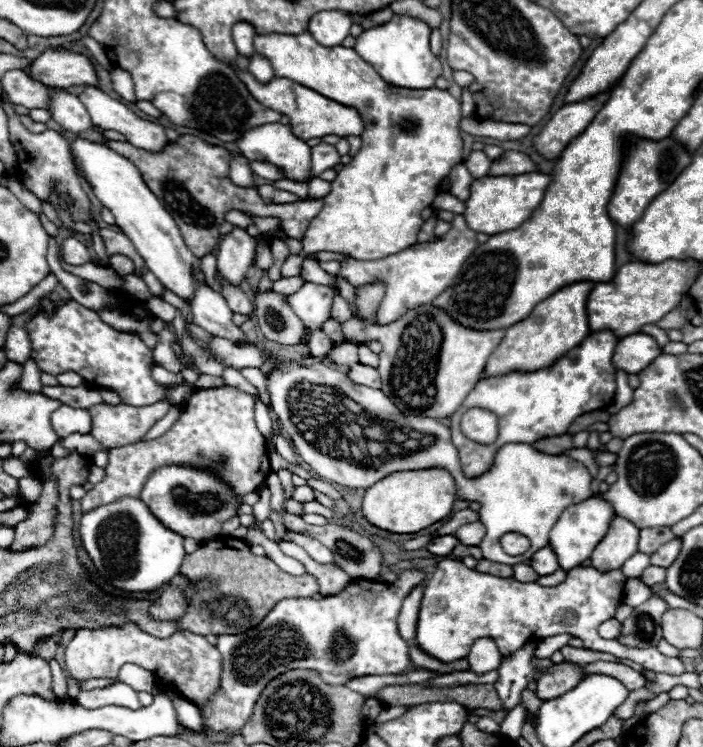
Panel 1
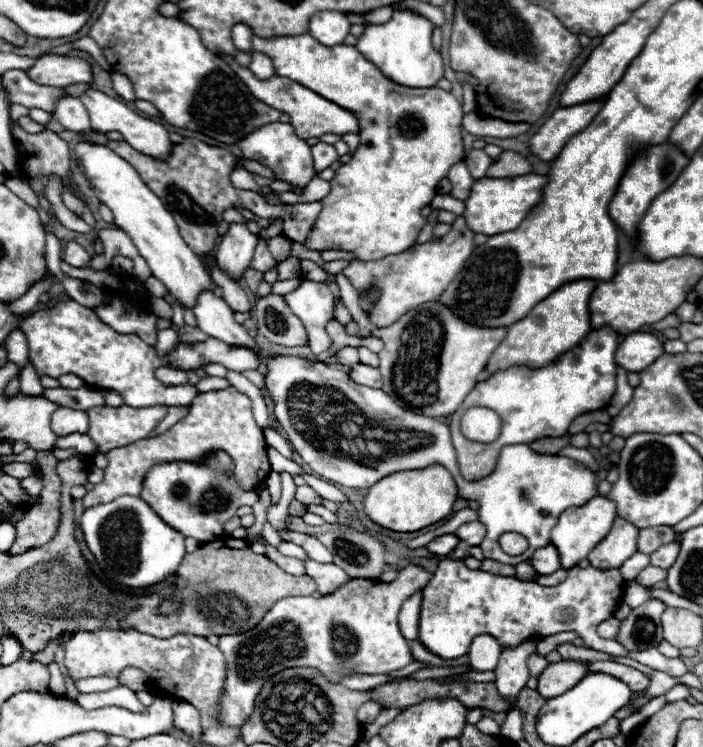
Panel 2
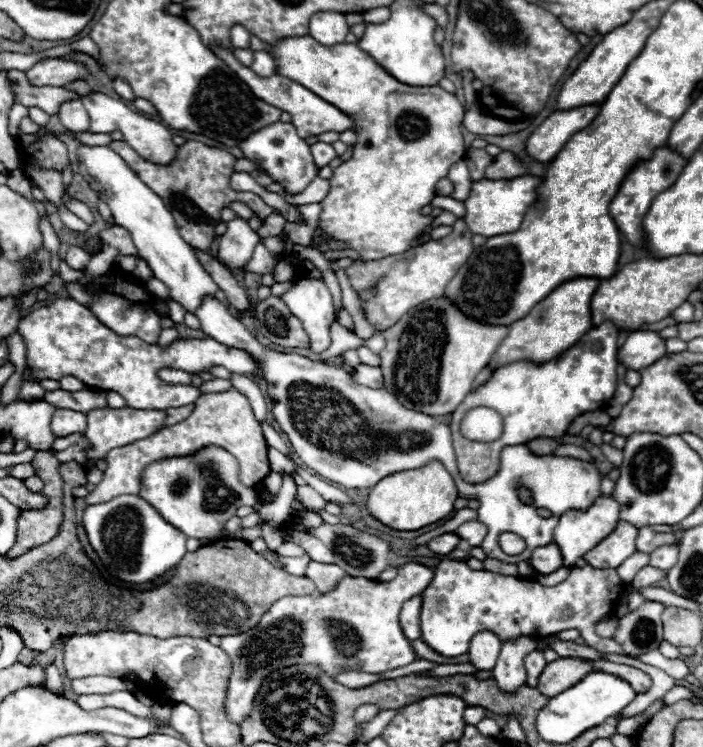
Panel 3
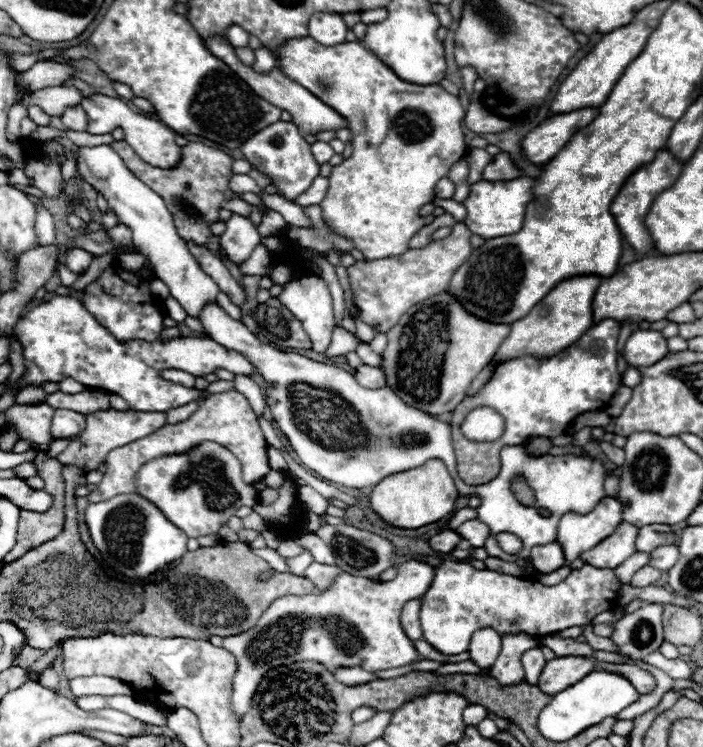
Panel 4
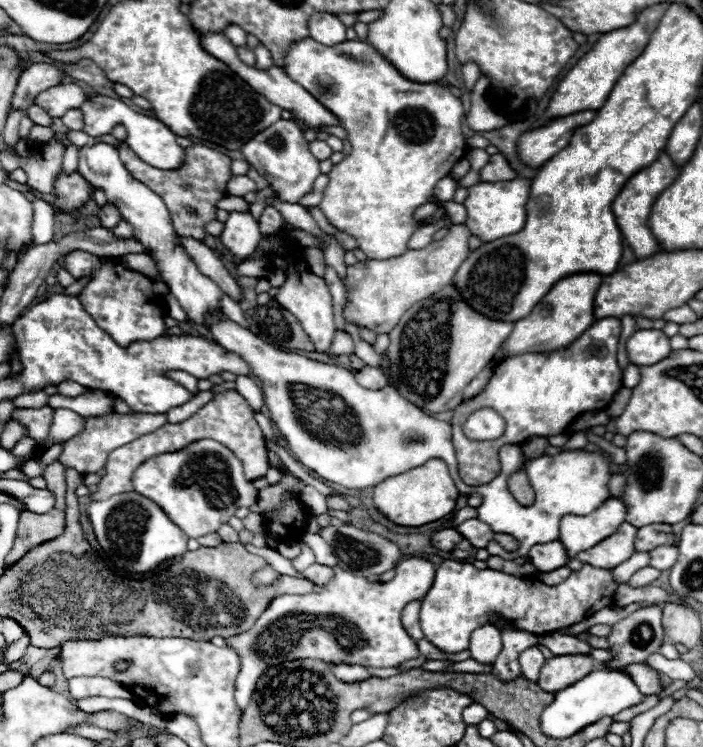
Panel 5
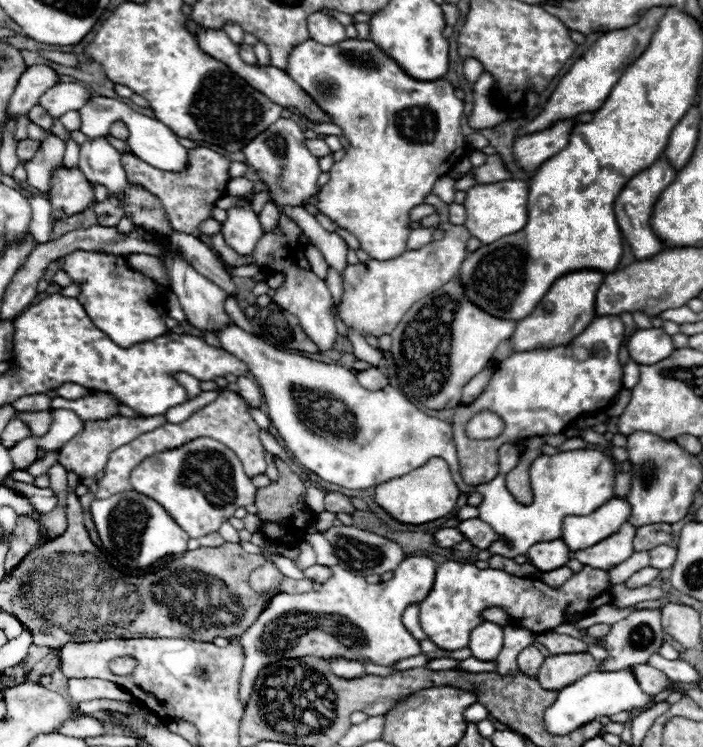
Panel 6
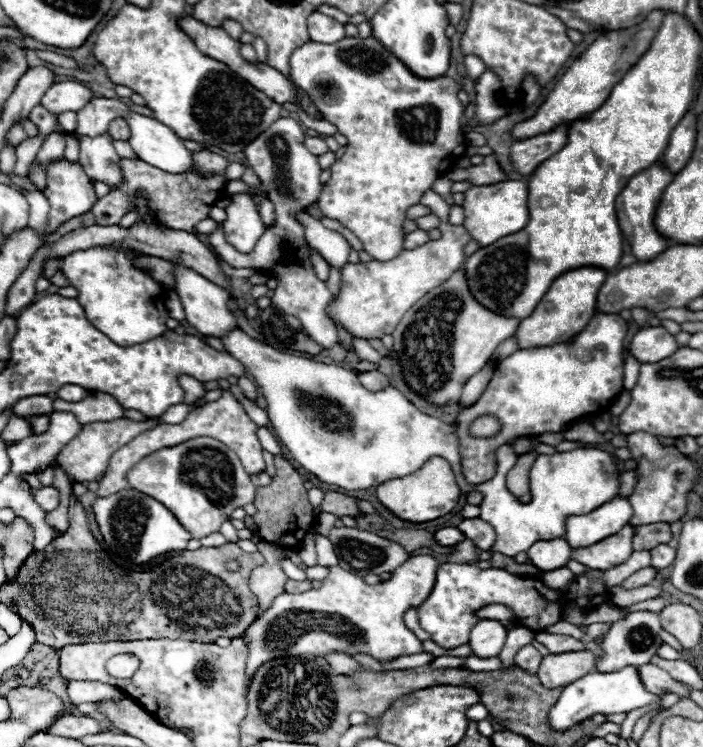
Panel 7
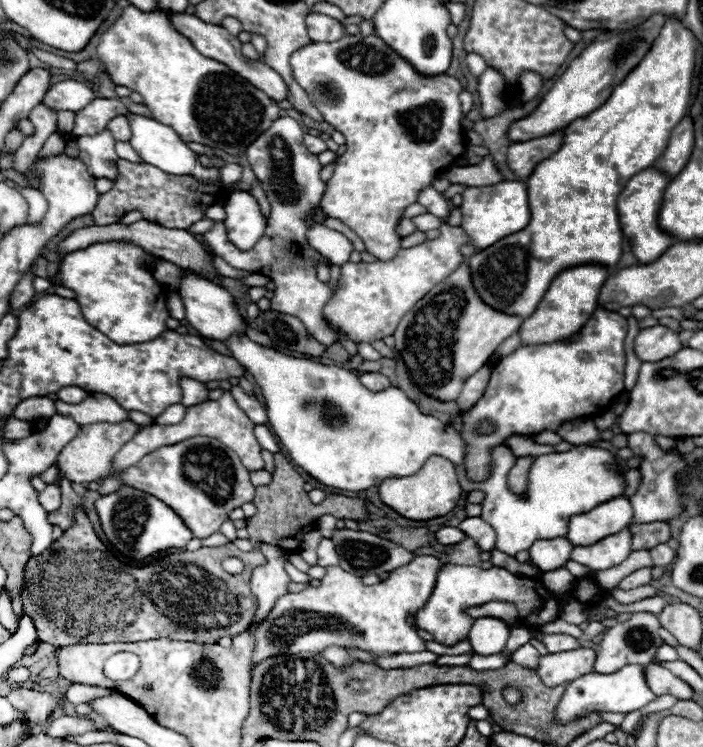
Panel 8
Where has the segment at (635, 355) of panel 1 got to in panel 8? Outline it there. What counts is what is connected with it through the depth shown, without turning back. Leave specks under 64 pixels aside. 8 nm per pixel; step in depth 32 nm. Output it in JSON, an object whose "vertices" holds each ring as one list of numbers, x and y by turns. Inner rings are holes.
{"vertices":[[652,326,638,332,634,338,634,354,642,362,658,362,676,354,684,344,680,344,678,334,664,326]]}

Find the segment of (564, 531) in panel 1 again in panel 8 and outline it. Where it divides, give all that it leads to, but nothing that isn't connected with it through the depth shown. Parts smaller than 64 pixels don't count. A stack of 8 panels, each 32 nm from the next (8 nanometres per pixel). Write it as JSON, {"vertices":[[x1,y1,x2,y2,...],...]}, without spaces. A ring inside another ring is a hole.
{"vertices":[[626,496,612,498,604,506,596,506,588,514,580,514,568,520,568,542,572,546,590,546,598,540,620,532,632,524,632,504]]}

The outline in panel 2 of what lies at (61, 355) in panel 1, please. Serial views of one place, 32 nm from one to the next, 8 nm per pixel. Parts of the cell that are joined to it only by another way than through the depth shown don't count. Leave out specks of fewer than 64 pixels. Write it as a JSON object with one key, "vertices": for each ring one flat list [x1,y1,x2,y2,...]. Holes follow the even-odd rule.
{"vertices":[[74,300,58,302,48,310,36,310,32,312,20,326,28,338,30,346,30,362,36,366,36,372,40,376,48,374,52,378,58,378,62,374,76,374,80,376,86,384,104,388,104,390,114,390,122,396,124,404,134,406,134,408,148,408,156,404,166,404,166,406,188,406,192,398,196,396,194,386,164,386,154,378,154,370,164,366,164,362,156,356,156,348,146,346,138,336,134,334,118,334,110,326,106,326,94,310,80,306]]}

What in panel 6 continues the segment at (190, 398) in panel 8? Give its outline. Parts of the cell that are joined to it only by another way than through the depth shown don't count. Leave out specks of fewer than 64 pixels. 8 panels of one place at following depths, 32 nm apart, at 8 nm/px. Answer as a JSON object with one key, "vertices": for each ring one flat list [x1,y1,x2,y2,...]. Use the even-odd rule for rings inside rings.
{"vertices":[[176,372,174,374,174,378,176,378,176,382,188,392,188,396,190,398,194,398,194,396,198,396,202,390,200,390,200,382,196,380,196,378,192,378,190,374,182,374,182,372]]}

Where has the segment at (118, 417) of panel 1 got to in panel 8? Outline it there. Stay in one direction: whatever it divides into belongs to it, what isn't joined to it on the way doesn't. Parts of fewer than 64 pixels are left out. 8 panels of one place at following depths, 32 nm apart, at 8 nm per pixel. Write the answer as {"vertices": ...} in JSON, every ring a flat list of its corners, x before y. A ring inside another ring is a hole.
{"vertices":[[132,420,126,422,118,422,118,424,108,424,108,422,98,422,92,426,84,426,80,428,80,434,76,434,76,438,72,442,68,442,68,446,64,446,64,450,60,452,56,464,60,468,60,472,70,480,70,482,92,482,92,480,102,480,112,472,112,458,128,440,132,440,136,436,136,432,140,430,140,424,134,424]]}

